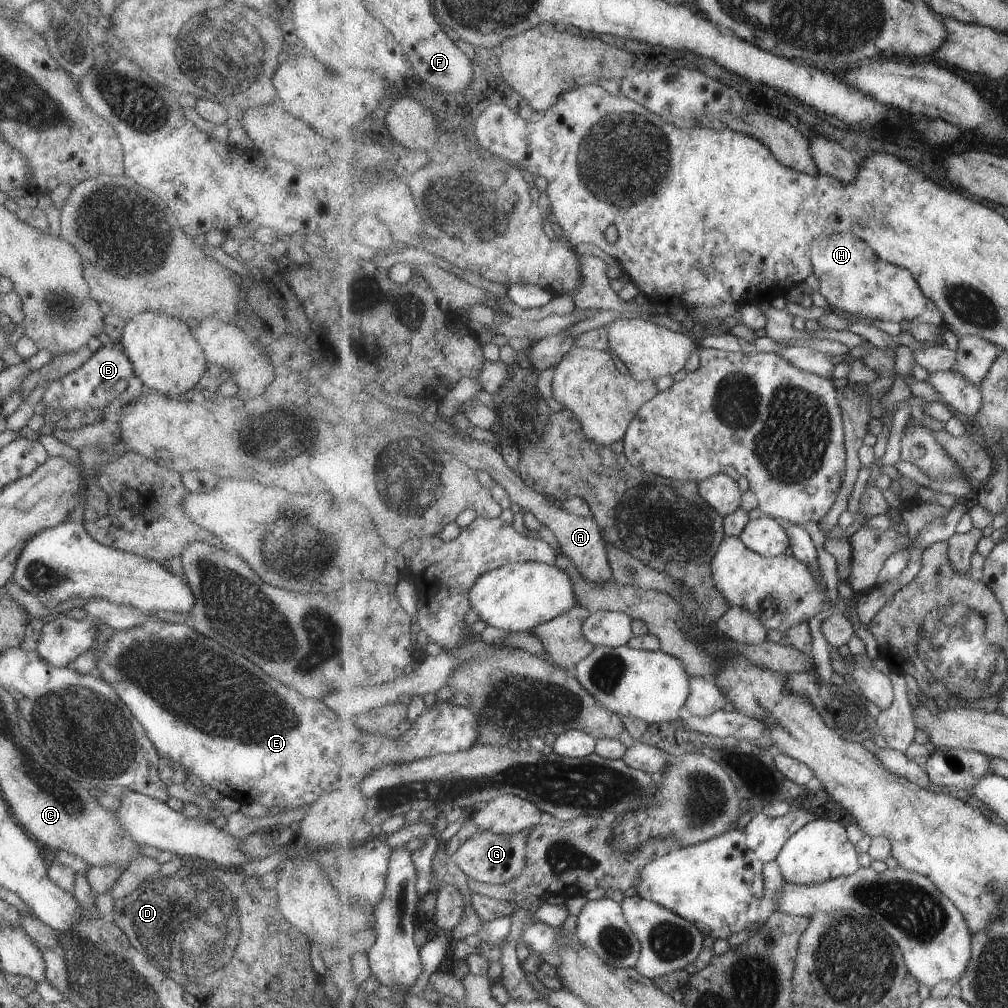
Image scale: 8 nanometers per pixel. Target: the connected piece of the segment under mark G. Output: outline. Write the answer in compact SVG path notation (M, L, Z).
M534 828L521 830L517 834L505 834L489 832L483 829L477 830L463 844L460 844L453 854L453 865L470 878L487 882L489 884L507 884L518 878L527 864L527 838Z

